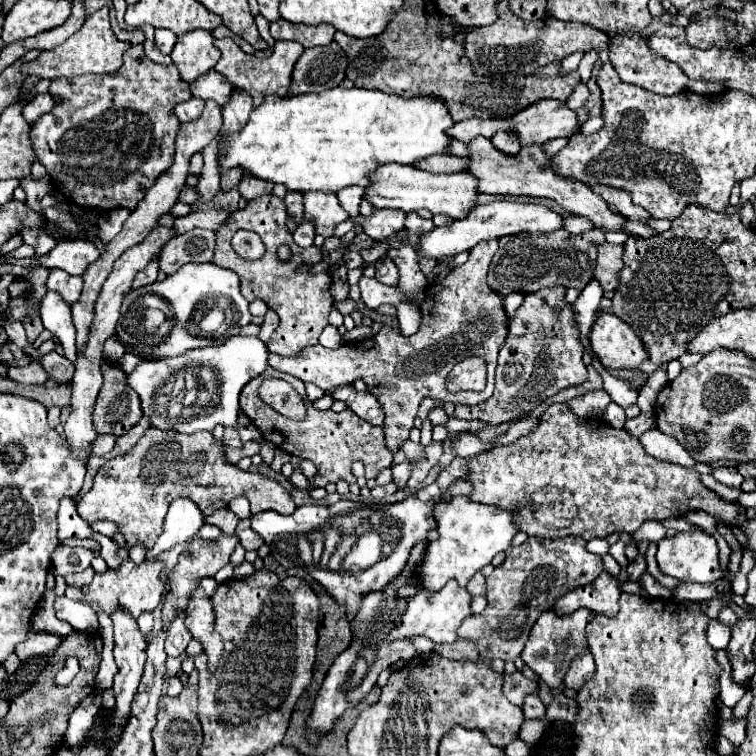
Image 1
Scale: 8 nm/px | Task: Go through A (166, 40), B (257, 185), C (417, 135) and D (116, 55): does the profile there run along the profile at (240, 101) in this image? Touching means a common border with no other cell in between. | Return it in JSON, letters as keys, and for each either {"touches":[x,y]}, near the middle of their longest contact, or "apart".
{"A":"apart","B":"apart","C":{"touches":[243,124]},"D":"apart"}

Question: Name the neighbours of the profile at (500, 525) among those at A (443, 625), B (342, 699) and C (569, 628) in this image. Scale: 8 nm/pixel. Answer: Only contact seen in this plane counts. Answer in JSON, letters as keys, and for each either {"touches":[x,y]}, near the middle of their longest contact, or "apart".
{"A":{"touches":[445,584]},"B":{"touches":[423,557]},"C":"apart"}

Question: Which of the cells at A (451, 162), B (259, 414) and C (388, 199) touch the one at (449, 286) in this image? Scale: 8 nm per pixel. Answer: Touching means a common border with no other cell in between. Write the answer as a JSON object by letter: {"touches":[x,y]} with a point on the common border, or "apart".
{"A":"apart","B":{"touches":[287,373]},"C":"apart"}

